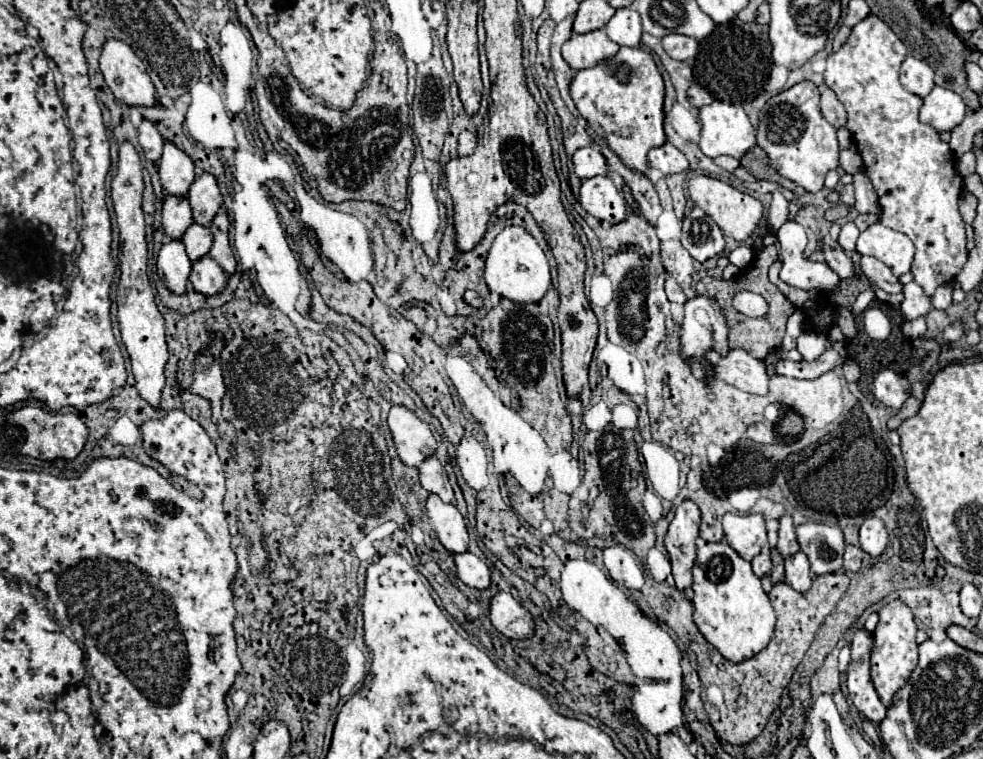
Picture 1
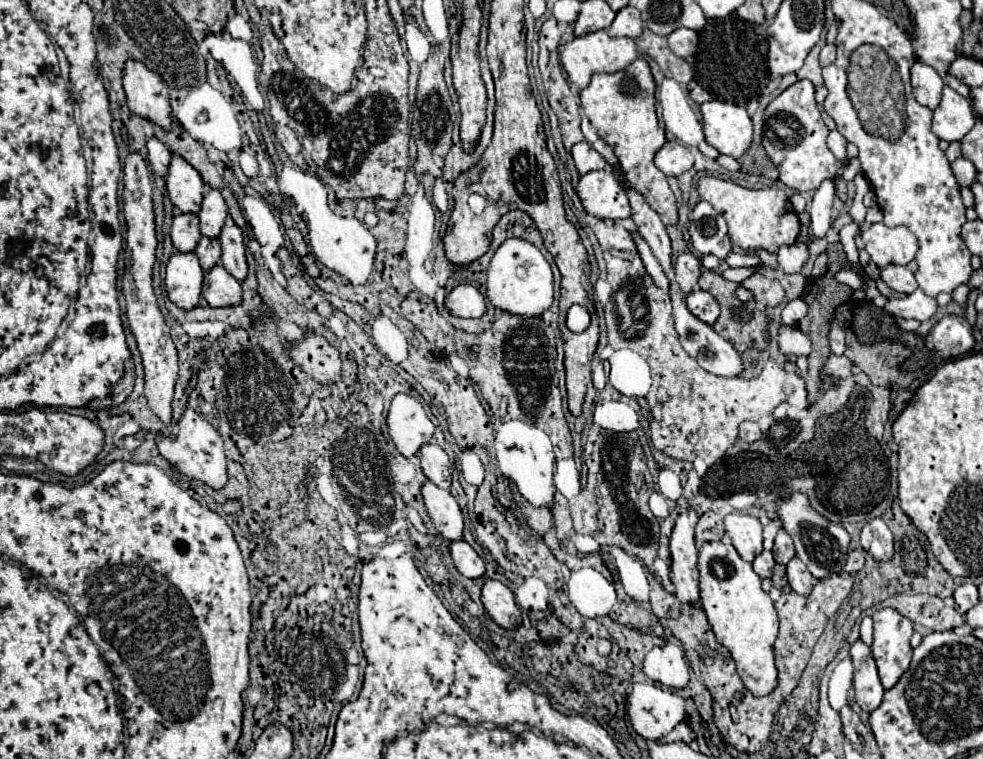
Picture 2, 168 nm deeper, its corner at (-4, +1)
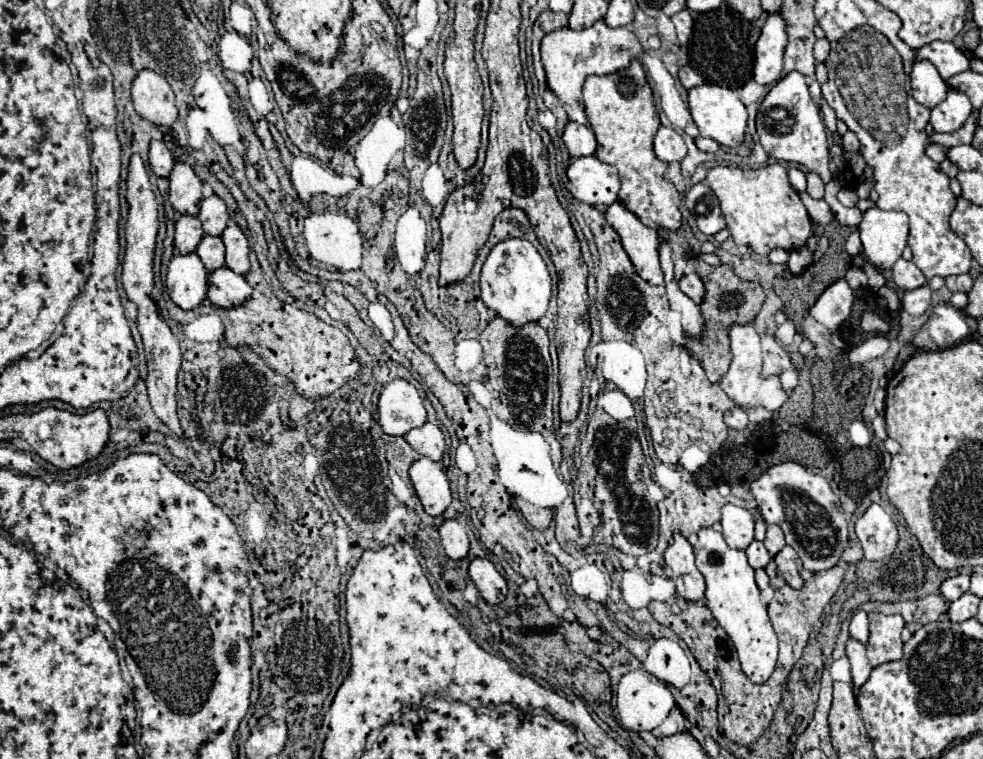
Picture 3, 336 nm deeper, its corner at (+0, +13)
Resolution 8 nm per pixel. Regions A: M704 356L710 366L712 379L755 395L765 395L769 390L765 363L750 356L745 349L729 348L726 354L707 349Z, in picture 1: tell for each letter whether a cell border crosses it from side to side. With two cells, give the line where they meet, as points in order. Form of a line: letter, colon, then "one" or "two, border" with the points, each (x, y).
A: one

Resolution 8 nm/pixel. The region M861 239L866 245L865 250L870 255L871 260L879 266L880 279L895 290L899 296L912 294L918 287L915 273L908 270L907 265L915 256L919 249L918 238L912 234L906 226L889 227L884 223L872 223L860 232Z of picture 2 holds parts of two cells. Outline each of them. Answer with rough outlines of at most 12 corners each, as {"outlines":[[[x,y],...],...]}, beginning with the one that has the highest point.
{"outlines":[[[906,226],[860,232],[876,266],[907,266],[919,249]],[[907,266],[879,267],[880,279],[899,296],[918,287],[915,273]]]}

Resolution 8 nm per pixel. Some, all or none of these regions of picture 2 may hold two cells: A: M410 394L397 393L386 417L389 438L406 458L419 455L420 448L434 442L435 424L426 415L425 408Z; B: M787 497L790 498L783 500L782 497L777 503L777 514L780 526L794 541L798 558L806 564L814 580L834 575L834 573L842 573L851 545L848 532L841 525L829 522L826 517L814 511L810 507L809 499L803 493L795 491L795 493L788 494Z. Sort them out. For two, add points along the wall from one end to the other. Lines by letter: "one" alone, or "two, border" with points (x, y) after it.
A: one
B: one

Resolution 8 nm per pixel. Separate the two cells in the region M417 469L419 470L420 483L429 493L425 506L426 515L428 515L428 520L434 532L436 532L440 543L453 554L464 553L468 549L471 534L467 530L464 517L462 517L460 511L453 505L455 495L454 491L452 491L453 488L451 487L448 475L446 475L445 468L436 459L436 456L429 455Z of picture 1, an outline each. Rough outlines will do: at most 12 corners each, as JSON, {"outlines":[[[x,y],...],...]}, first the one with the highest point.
{"outlines":[[[436,456],[417,467],[428,493],[453,503],[454,491],[447,472]],[[430,493],[428,520],[444,548],[468,549],[471,534],[455,505]]]}

